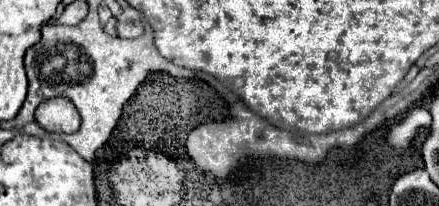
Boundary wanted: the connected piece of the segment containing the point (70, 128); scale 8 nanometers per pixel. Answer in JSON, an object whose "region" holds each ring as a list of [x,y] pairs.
{"region":[[[51,98],[45,100],[37,110],[35,110],[35,120],[41,128],[47,132],[63,132],[71,134],[79,128],[79,112],[67,98]]]}

